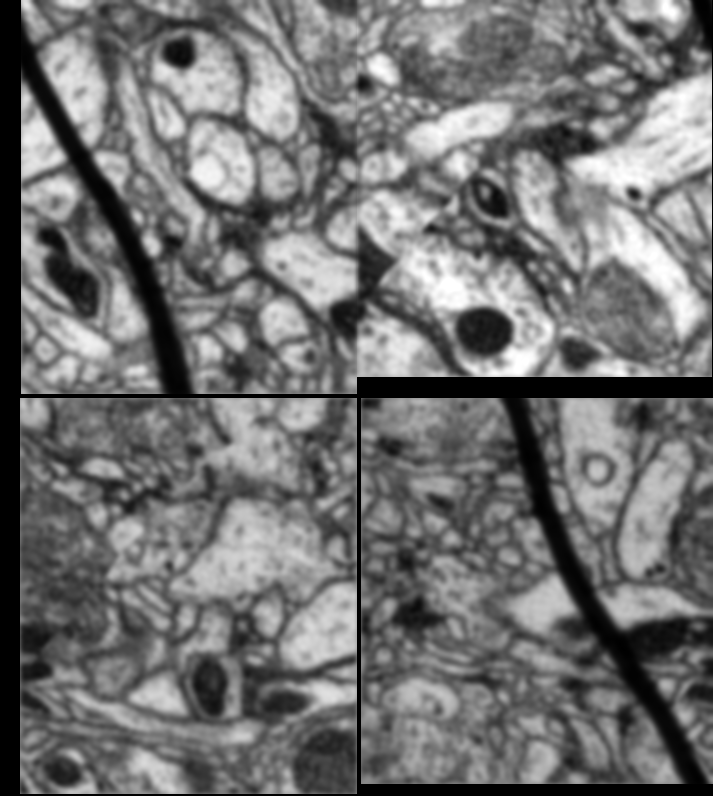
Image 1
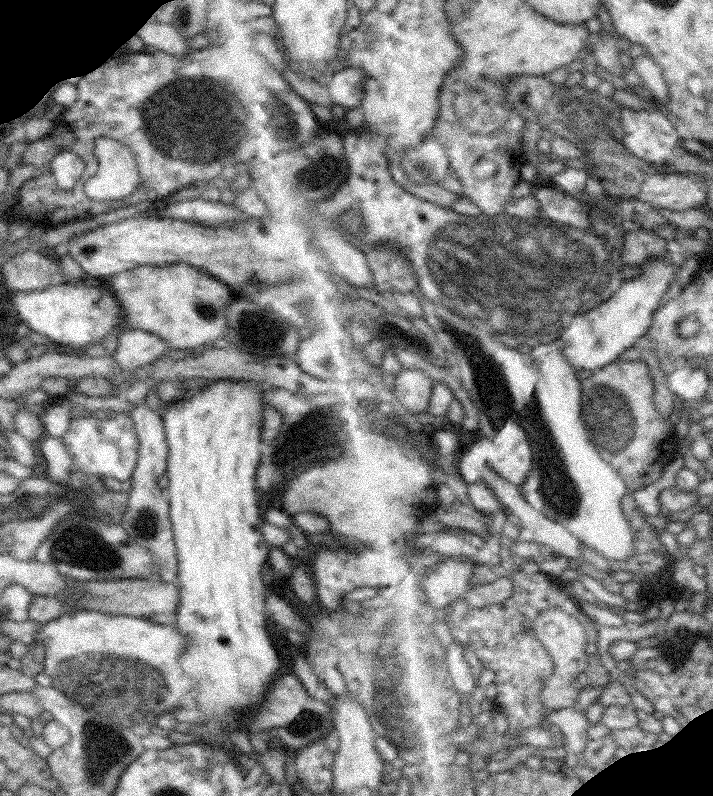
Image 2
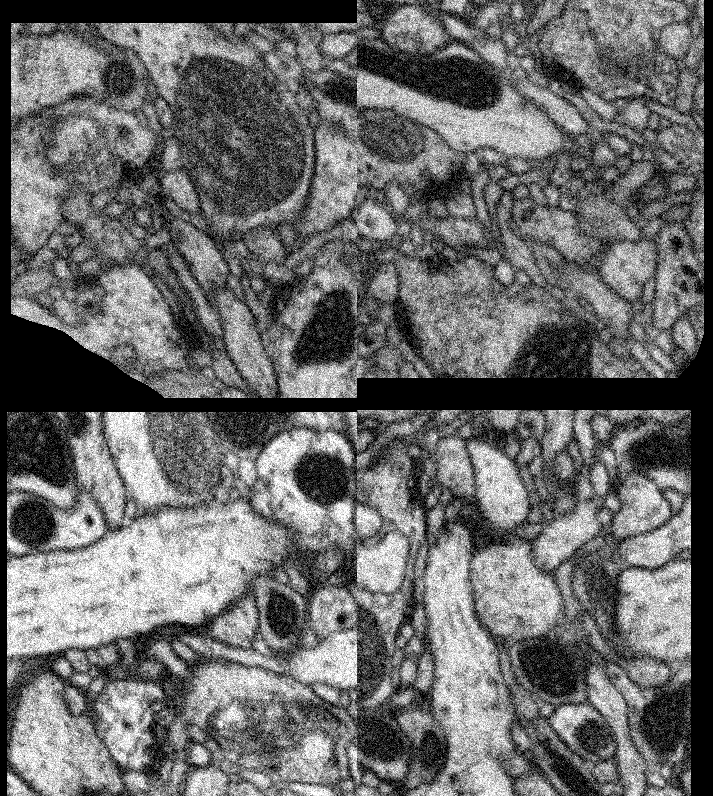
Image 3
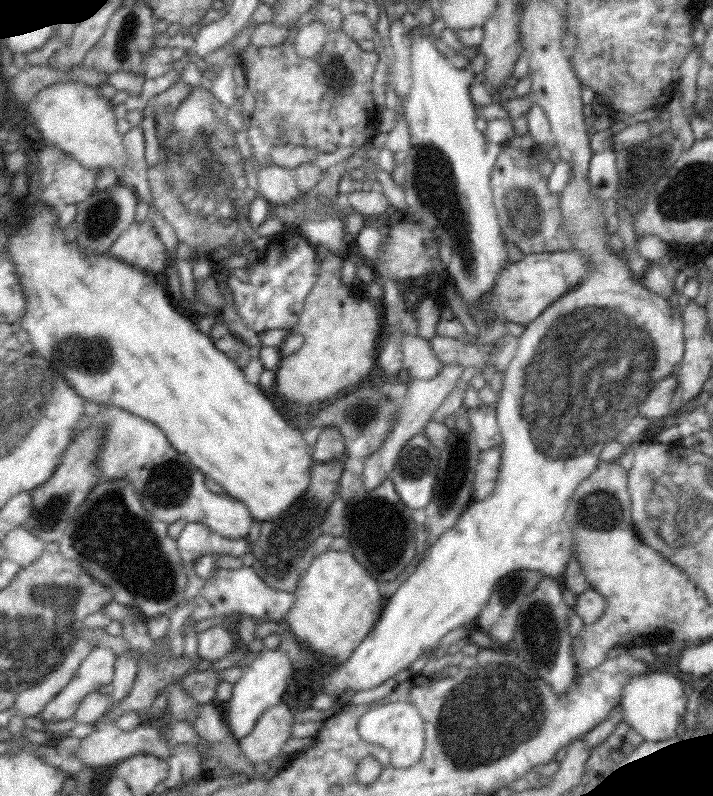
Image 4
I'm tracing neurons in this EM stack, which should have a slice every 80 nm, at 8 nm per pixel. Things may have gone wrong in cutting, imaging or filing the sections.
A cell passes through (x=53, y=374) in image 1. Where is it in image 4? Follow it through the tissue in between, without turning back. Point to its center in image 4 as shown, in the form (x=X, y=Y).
(x=21, y=547)

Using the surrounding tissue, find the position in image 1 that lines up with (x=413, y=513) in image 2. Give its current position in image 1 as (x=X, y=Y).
(x=630, y=736)

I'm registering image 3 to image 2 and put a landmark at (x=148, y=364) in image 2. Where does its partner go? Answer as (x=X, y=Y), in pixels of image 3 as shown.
(x=564, y=563)

